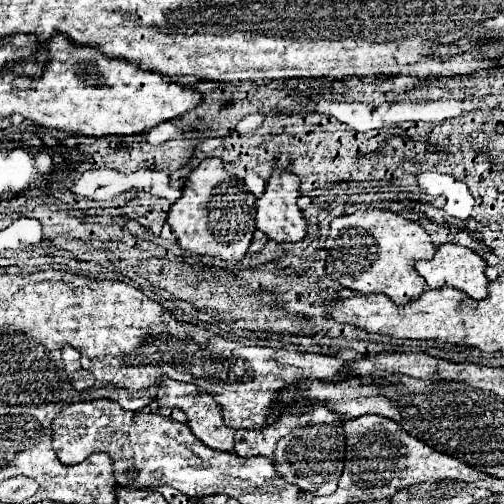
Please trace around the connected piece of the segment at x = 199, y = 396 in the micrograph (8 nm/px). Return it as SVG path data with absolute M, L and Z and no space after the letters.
M163 380L159 384L159 392L157 392L157 404L159 406L169 406L169 408L179 408L185 412L187 416L187 426L191 428L191 432L205 444L211 446L215 450L225 450L231 452L235 446L235 428L225 426L223 422L223 410L219 408L219 404L215 404L213 396L207 392L201 392L195 384L183 384L177 380Z

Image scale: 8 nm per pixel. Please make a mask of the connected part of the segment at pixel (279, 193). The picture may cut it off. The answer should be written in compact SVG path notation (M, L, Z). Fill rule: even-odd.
M275 170L267 182L265 194L255 202L257 214L255 214L255 224L257 228L271 240L275 242L301 242L307 234L307 224L305 218L297 206L299 198L299 178L289 172Z

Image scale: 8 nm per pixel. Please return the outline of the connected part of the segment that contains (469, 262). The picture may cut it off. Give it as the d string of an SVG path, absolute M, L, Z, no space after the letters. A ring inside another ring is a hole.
M441 244L431 260L419 260L419 264L415 264L415 268L425 278L429 288L451 286L451 288L463 290L473 300L481 300L483 296L487 296L489 280L485 276L485 268L487 268L485 260L461 244Z

